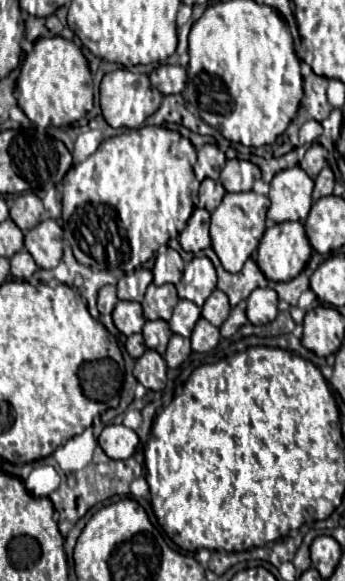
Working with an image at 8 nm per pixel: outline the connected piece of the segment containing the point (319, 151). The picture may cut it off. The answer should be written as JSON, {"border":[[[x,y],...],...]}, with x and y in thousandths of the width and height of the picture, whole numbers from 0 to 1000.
{"border":[[[925,246],[901,250],[884,263],[884,270],[867,277],[867,287],[896,301],[896,305],[913,305],[936,287],[948,284],[948,256]]]}

